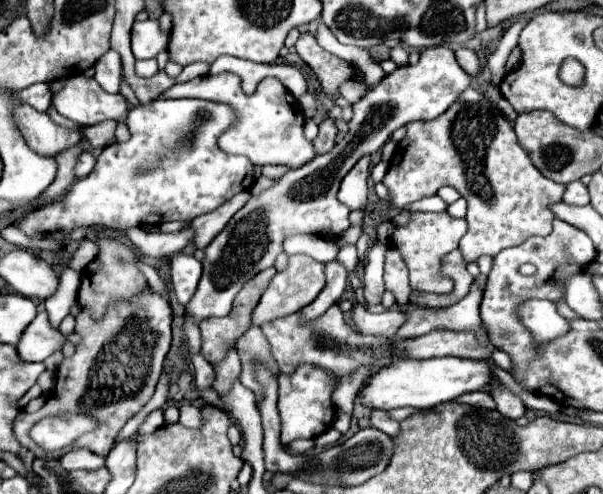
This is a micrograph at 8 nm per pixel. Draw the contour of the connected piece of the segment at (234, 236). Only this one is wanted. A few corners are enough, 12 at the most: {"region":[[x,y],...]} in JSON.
{"region":[[453,50],[365,84],[331,152],[253,194],[205,248],[185,320],[231,312],[291,234],[349,228],[339,182],[469,86]]}

